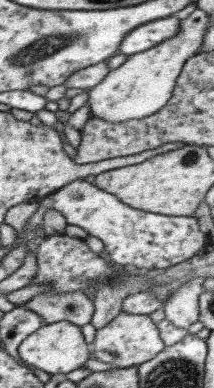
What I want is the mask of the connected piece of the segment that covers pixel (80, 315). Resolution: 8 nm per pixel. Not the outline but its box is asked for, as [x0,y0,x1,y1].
[17,288,92,328]

